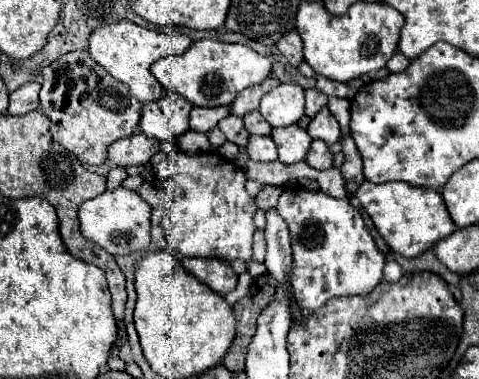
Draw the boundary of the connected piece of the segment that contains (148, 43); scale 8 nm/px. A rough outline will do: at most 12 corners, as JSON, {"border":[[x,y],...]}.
{"border":[[112,23],[90,35],[90,57],[140,103],[160,99],[150,73],[190,37]]}

